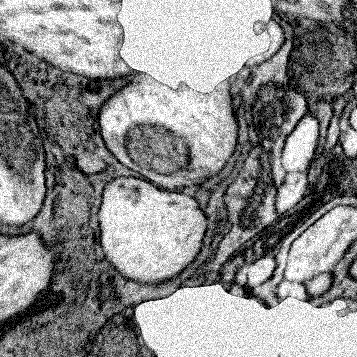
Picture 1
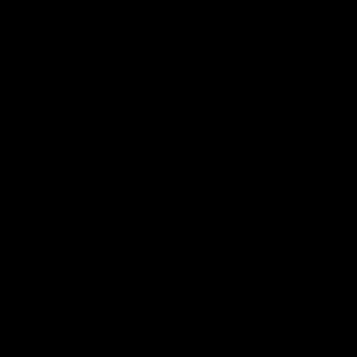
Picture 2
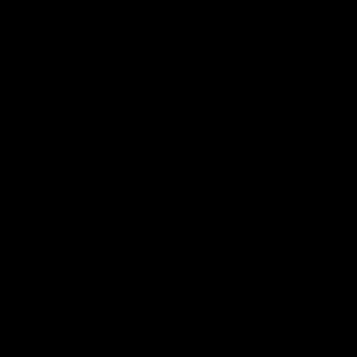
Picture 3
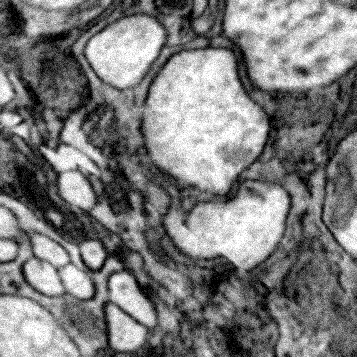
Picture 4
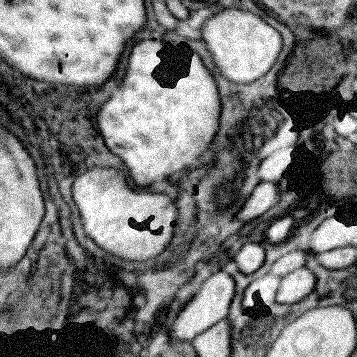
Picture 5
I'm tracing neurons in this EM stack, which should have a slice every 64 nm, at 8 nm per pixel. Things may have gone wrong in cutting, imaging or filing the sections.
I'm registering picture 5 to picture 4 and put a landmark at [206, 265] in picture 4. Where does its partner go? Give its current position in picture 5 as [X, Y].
[138, 273]

